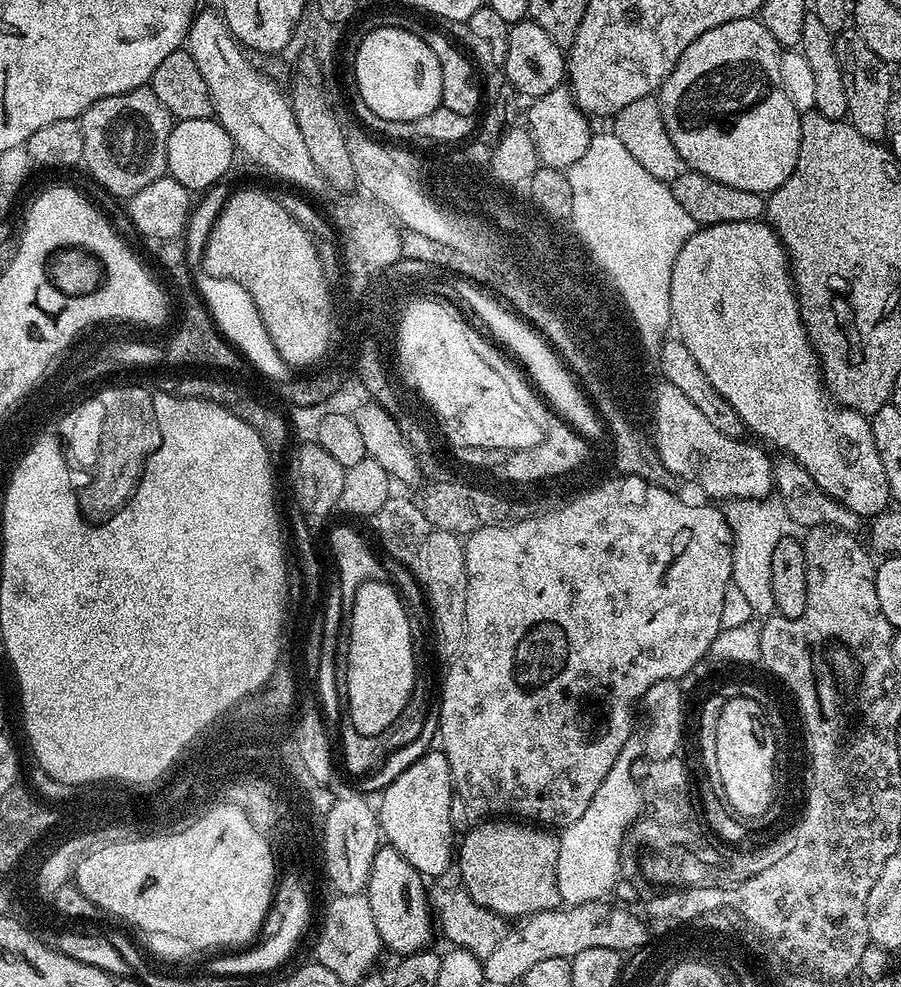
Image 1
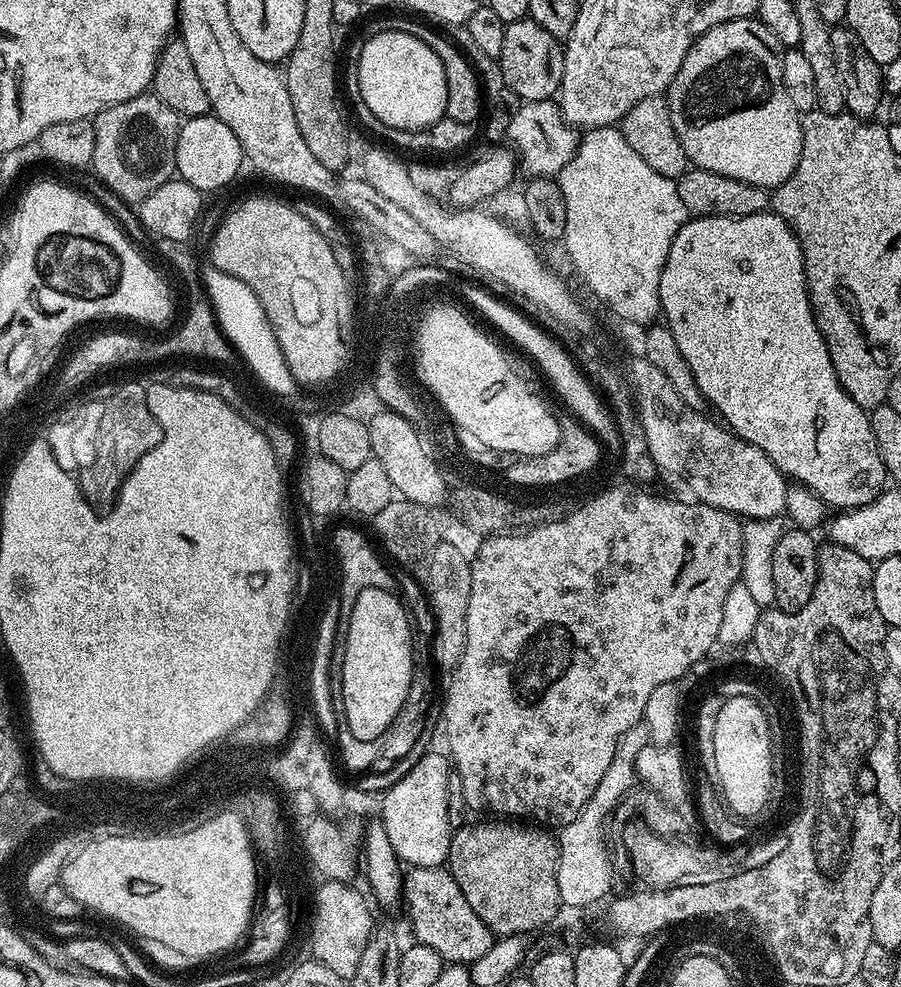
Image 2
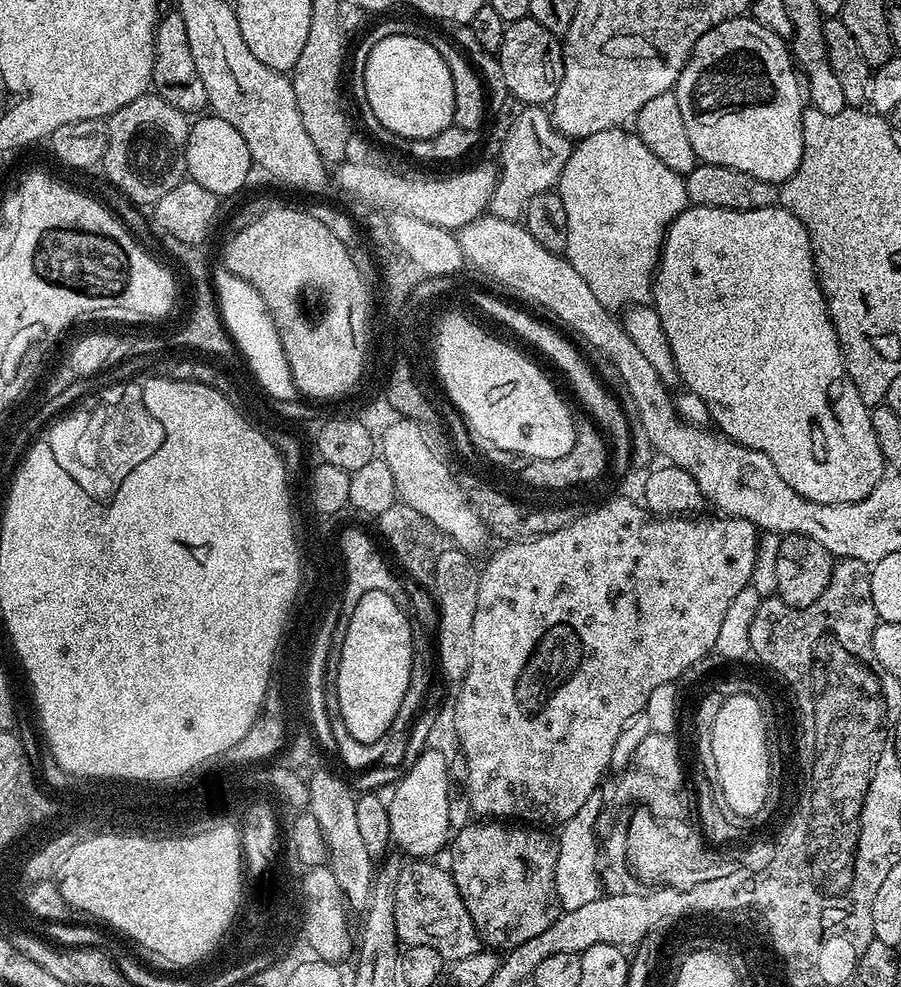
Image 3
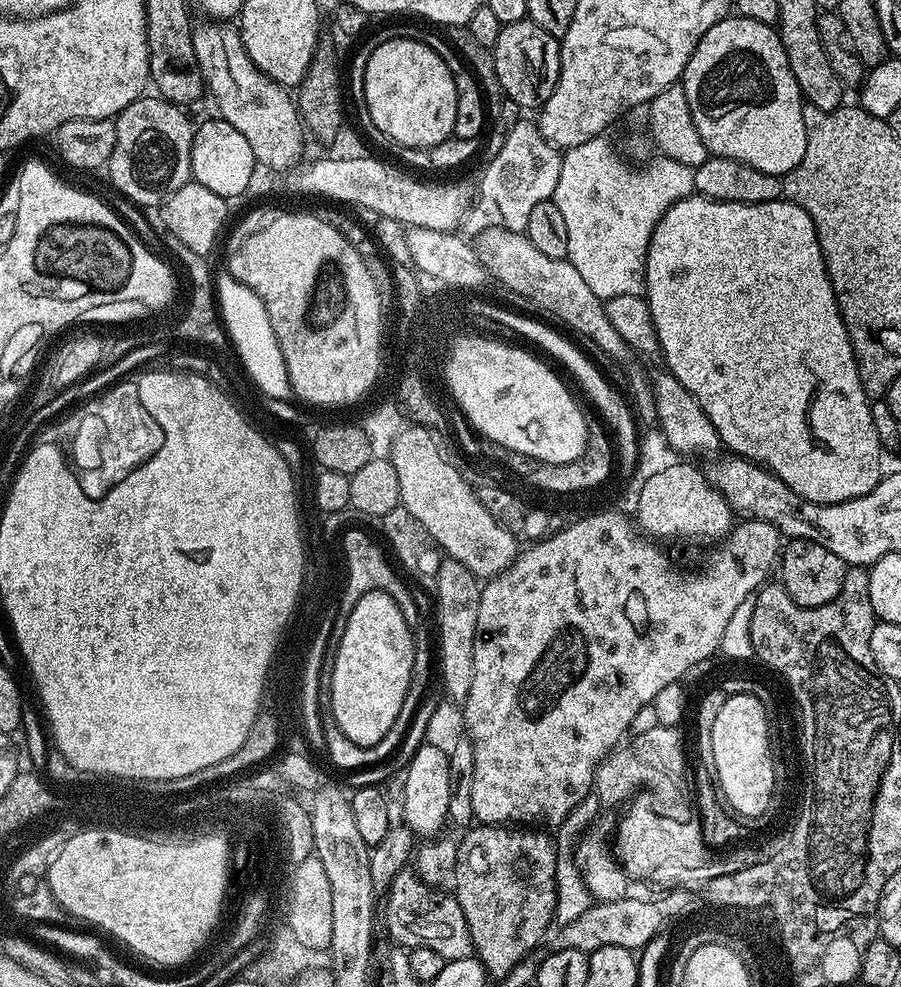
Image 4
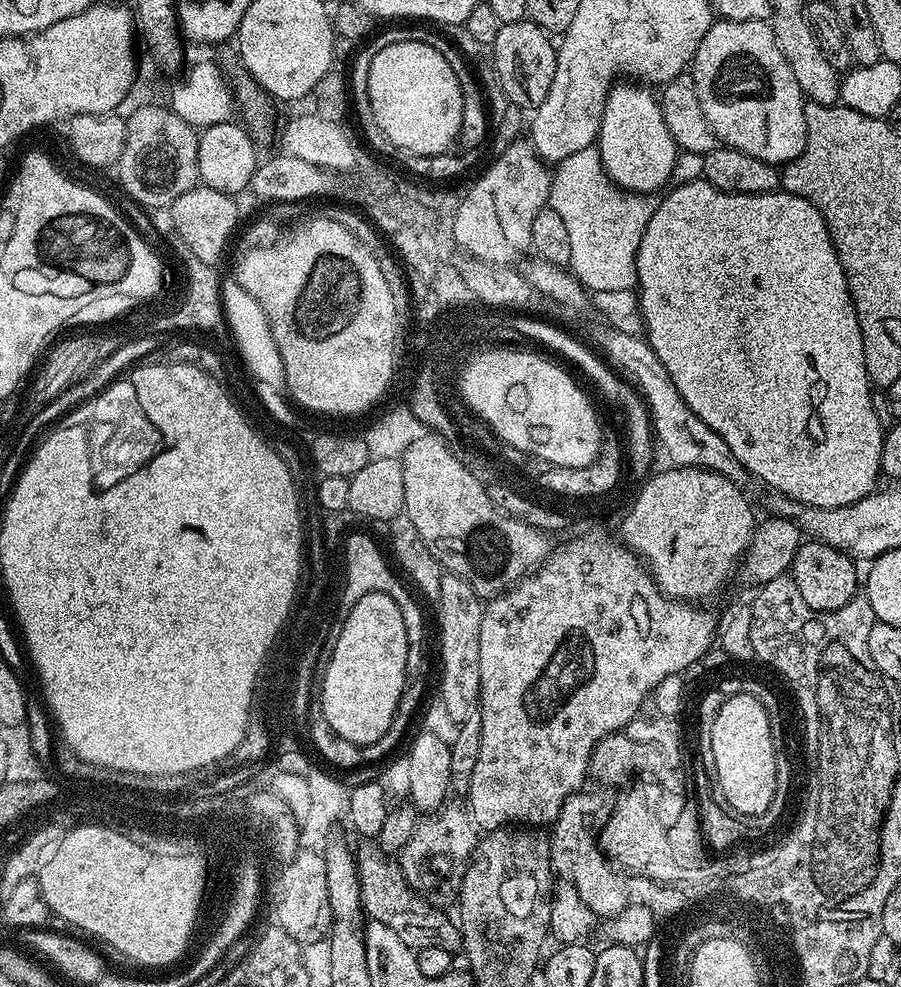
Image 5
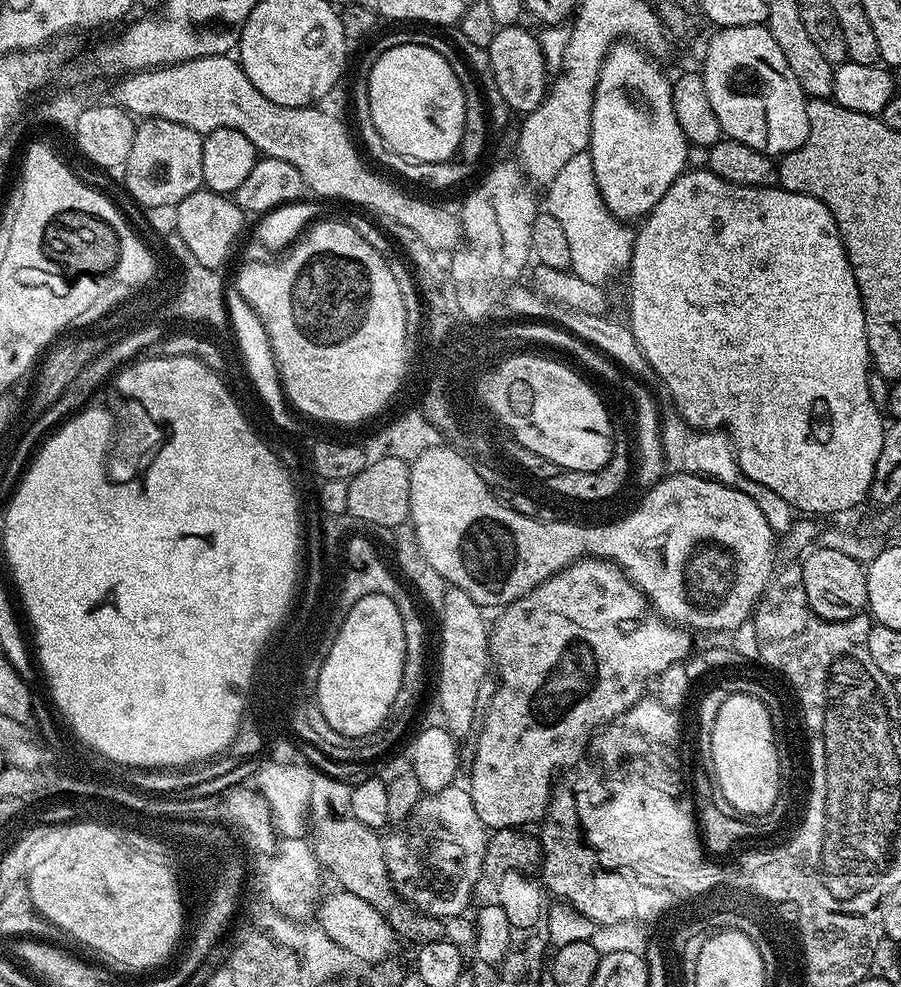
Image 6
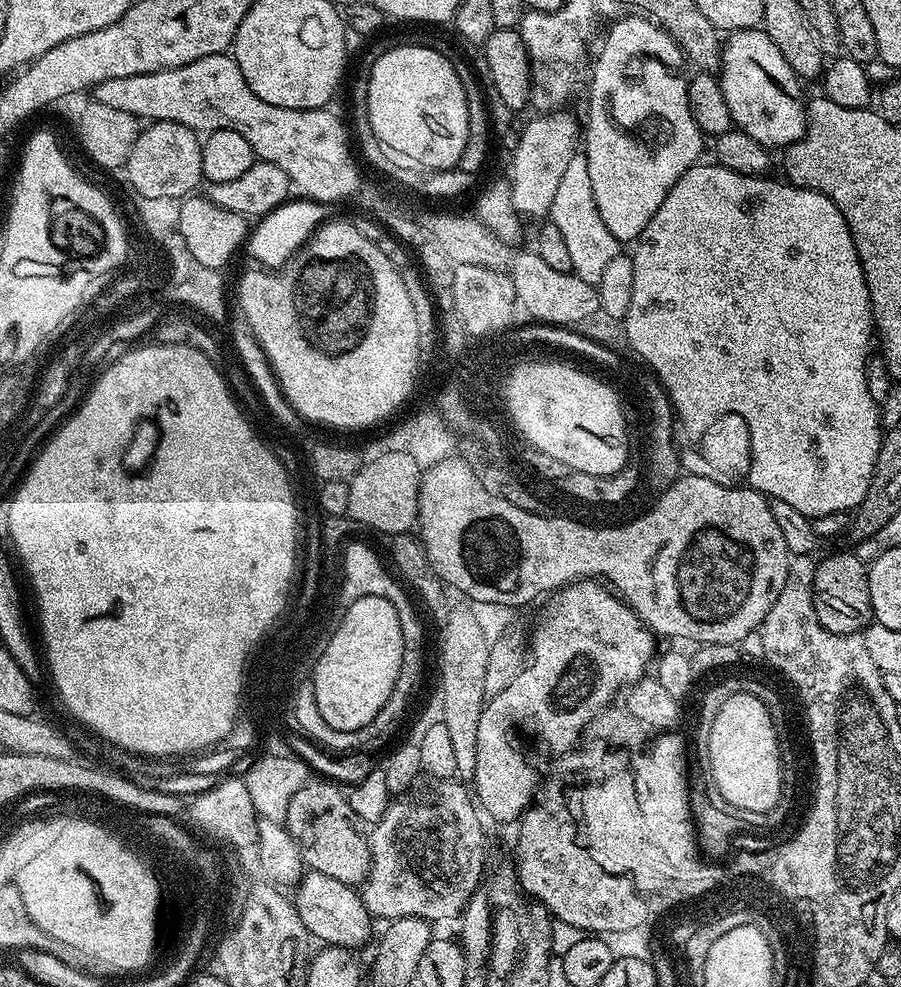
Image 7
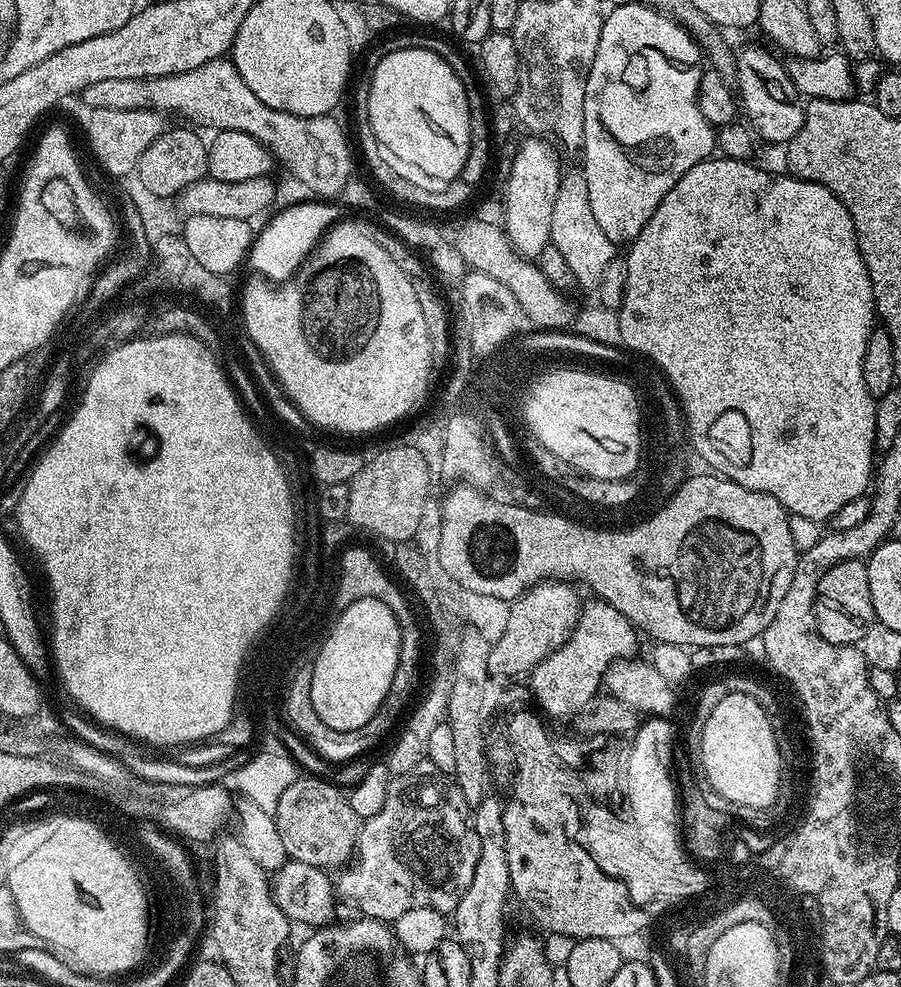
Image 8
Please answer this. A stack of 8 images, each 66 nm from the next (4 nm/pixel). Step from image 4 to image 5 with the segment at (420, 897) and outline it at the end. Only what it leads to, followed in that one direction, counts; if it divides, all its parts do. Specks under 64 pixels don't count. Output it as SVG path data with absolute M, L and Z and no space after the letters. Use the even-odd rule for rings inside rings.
M364 842L360 849L355 849L357 878L360 883L361 906L363 915L368 920L382 922L382 926L390 926L402 942L413 950L426 946L442 946L442 950L455 953L462 944L462 933L457 921L447 916L443 907L421 900L407 884L400 872L400 865L389 858L372 842Z

